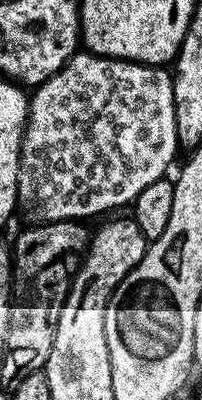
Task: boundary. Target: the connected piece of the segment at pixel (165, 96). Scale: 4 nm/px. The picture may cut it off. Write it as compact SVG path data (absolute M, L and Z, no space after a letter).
M78 52L50 80L31 91L28 103L28 123L20 145L20 171L18 172L18 188L16 201L19 213L28 217L32 224L41 222L67 222L69 220L89 220L95 214L104 214L115 206L127 207L146 188L146 184L154 184L154 180L165 177L169 173L168 165L178 151L176 140L176 121L174 120L174 88L172 74L162 66L144 66L141 62L126 62L122 58L99 58L96 54Z

